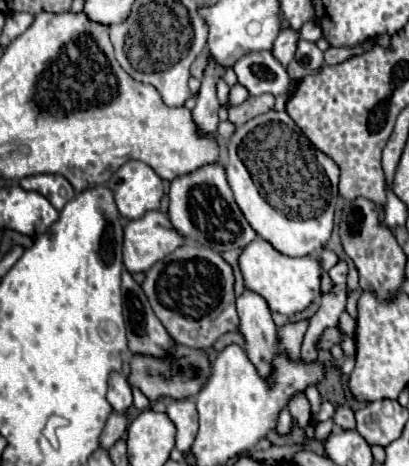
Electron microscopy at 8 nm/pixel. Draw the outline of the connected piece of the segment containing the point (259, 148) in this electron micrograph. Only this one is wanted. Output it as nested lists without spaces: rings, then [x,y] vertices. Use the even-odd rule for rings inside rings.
[[[268,111],[240,125],[228,143],[228,183],[250,227],[288,257],[318,255],[330,239],[338,199],[338,165],[320,153],[286,111]]]

